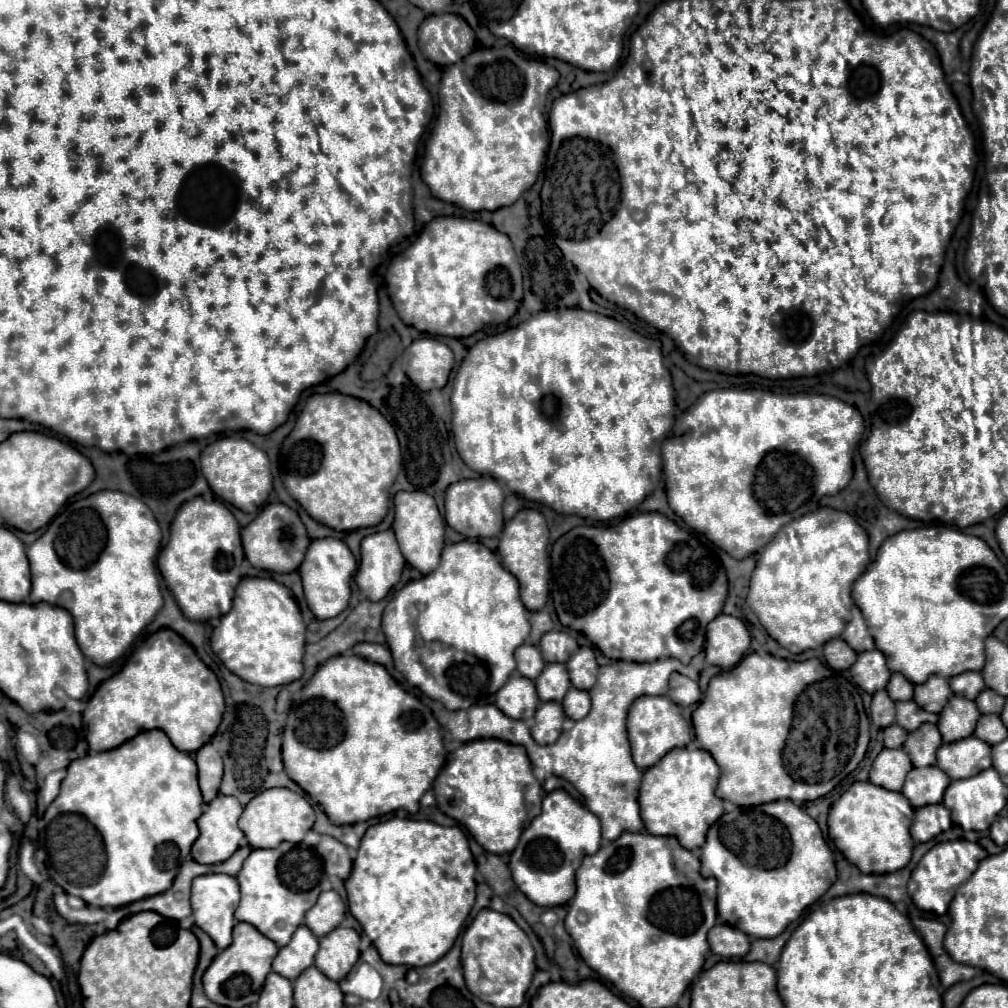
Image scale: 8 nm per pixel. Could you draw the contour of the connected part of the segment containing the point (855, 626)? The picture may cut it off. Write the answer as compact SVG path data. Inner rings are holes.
M855 606L853 608L853 620L847 624L845 632L841 634L841 638L855 650L855 652L865 652L865 650L873 650L875 644L873 644L873 638L869 636L869 630L867 630L867 624L861 616L861 610Z

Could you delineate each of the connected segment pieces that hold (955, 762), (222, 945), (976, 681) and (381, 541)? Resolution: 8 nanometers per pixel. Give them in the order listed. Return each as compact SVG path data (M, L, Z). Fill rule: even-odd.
M975 736L943 744L937 750L937 766L951 780L961 780L979 774L991 766L991 746Z
M207 874L207 876L197 876L193 880L191 906L193 906L195 924L211 936L211 940L215 942L215 946L219 950L225 950L231 944L231 932L235 926L233 912L235 912L237 904L239 904L239 882L237 882L237 878L233 878L229 874Z
M963 672L959 676L949 678L949 684L951 684L953 694L965 696L969 700L975 700L977 694L985 688L985 682L983 682L981 672Z
M393 530L375 532L361 540L361 564L355 582L369 600L377 602L399 582L403 566L405 558L397 550Z

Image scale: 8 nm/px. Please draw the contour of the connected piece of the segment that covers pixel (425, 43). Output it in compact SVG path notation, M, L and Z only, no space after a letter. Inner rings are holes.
M457 14L427 16L417 34L423 56L437 66L455 64L475 50L475 32Z

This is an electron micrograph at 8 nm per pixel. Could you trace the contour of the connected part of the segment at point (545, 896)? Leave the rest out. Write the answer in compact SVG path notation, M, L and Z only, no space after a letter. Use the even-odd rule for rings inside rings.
M553 790L543 798L543 812L529 824L529 828L521 834L521 840L517 848L511 852L509 868L513 874L515 884L519 890L537 906L549 908L549 906L561 906L567 904L573 898L575 892L575 872L581 866L581 860L585 856L591 856L601 846L601 824L593 812L589 812L585 806L581 806L577 800L573 800L565 790Z

